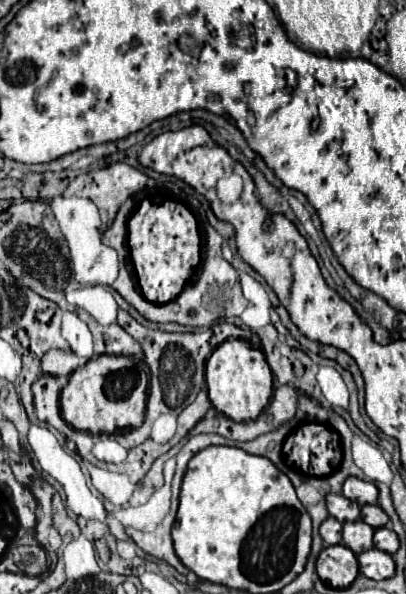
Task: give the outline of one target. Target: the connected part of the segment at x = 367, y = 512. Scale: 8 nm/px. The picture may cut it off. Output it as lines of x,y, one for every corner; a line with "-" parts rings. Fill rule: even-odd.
362,505
360,509
360,519
364,523
368,523
370,527
378,529
378,527
384,527
388,523
388,515
378,507
378,505

